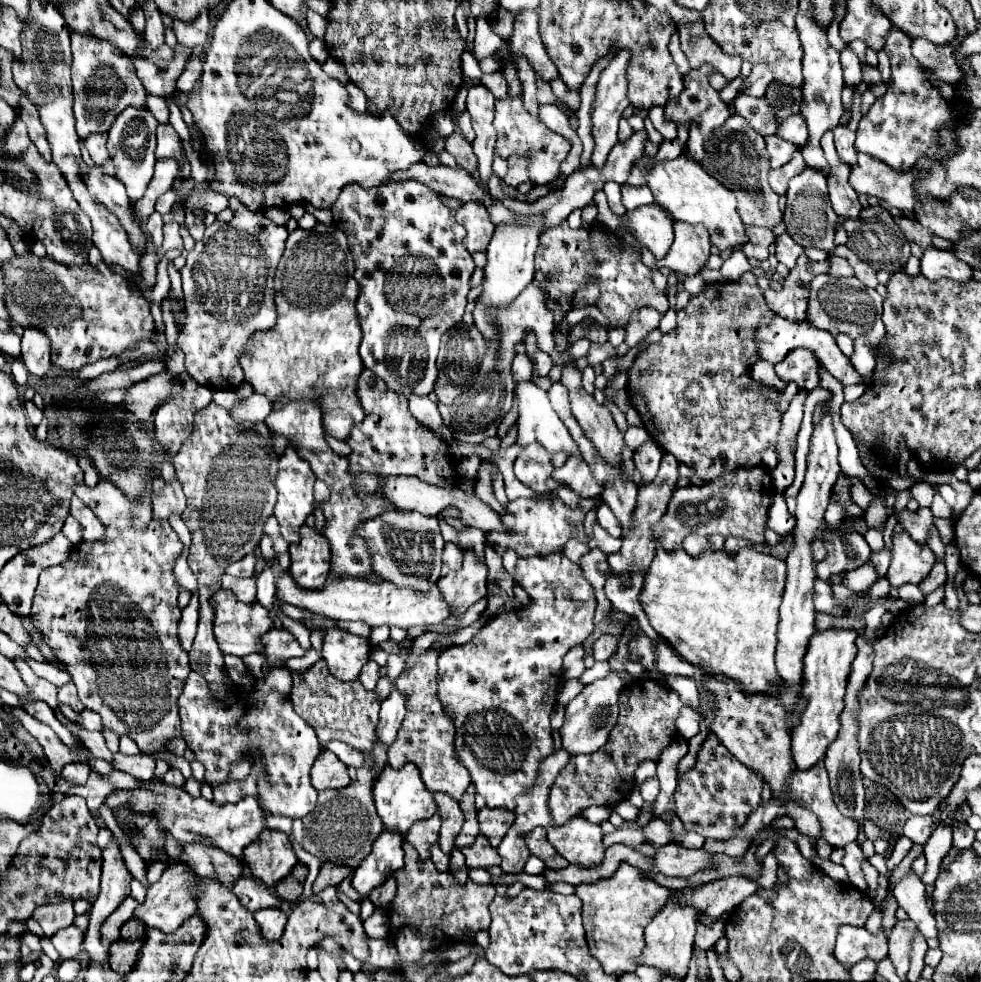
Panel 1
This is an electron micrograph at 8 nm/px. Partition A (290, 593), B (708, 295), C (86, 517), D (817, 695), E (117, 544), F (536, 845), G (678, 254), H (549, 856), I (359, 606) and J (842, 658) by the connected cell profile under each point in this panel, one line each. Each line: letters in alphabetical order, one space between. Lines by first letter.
A I
B
C
D J
E
F H
G

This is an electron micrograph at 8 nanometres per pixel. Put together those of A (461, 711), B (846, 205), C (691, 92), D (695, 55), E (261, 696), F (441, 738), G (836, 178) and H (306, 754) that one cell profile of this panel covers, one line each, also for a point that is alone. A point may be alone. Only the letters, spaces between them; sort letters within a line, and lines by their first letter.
A
B G
C
D
E H
F

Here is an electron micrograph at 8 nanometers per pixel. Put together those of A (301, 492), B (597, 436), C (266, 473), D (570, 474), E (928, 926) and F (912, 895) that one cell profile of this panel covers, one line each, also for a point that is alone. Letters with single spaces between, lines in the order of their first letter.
A
B
C
D
E F

